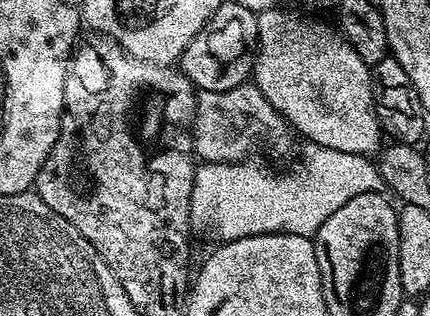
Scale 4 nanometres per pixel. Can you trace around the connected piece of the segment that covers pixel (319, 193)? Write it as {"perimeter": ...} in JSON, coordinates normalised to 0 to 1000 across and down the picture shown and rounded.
{"perimeter":[[[721,453],[707,456],[705,538],[667,547],[660,560],[637,560],[602,522],[579,516],[472,516],[456,532],[444,608],[447,715],[484,712],[521,766],[549,763],[563,750],[595,750],[609,737],[679,737],[730,753],[733,734],[774,680],[788,655],[835,611],[888,601],[891,570],[874,513],[840,484],[805,484],[765,465]]]}

